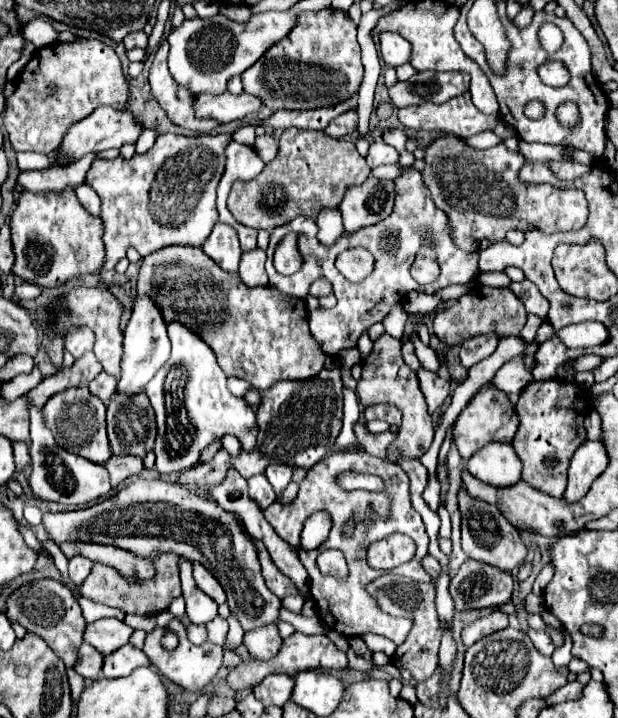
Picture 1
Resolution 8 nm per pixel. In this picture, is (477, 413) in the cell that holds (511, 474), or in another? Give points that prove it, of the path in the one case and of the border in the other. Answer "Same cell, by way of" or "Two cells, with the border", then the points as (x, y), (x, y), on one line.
Two cells, with the border (465, 462), (491, 442), (512, 443)

